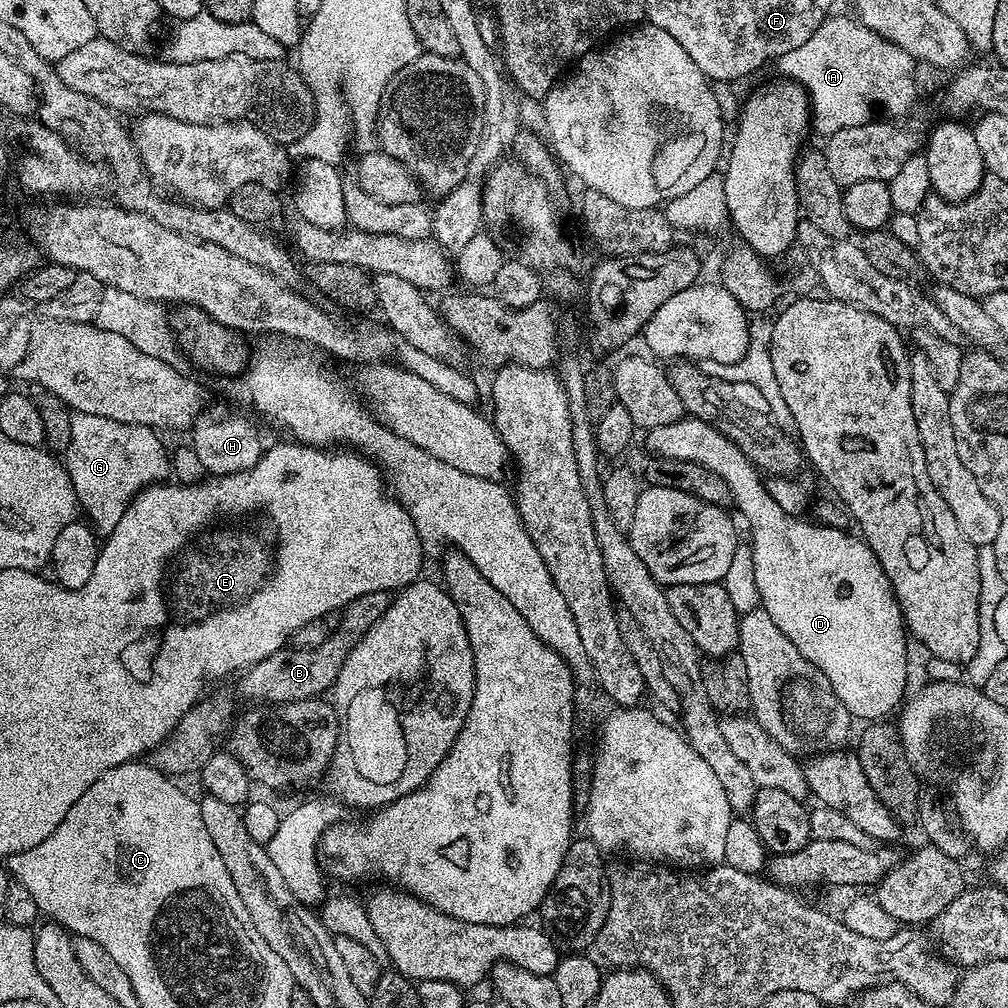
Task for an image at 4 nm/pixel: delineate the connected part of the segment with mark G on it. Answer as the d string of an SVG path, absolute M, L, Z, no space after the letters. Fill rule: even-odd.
M118 424L111 426L100 426L104 428L100 428L97 430L96 434L98 438L84 438L84 434L80 431L80 428L74 428L71 432L71 440L70 446L67 451L64 453L64 465L68 471L68 476L71 479L71 484L75 488L76 501L77 505L81 508L81 511L86 512L86 517L89 520L89 523L93 526L93 529L101 536L106 538L110 533L113 532L114 527L118 526L118 522L121 521L122 514L128 509L129 504L131 503L133 497L137 495L137 493L147 487L149 484L154 484L160 481L163 481L165 477L169 475L170 472L170 452L169 449L166 450L163 442L160 440L159 436L161 436L155 429L142 427L140 425L133 424Z

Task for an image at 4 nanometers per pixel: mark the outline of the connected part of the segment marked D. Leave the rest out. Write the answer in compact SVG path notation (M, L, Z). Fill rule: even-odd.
M682 418L678 422L670 422L670 426L647 429L645 436L648 437L645 438L644 444L649 448L649 453L652 456L682 458L690 462L698 462L698 466L706 466L710 470L714 470L714 474L718 474L718 478L722 478L726 482L726 486L730 486L734 508L737 508L744 515L745 522L752 527L752 580L756 583L757 594L760 595L759 607L763 608L766 614L770 614L770 618L774 618L778 630L782 630L782 634L786 634L786 638L790 638L790 642L794 642L794 646L798 646L798 650L802 650L804 657L814 666L818 666L818 670L822 670L822 674L826 674L830 686L834 686L834 694L838 694L838 698L842 698L842 706L846 706L846 710L851 716L860 722L880 722L891 717L888 715L892 711L893 715L901 707L906 696L904 687L908 684L910 636L904 626L904 616L900 612L900 603L896 601L896 595L890 586L890 578L886 578L886 570L882 570L882 562L878 562L874 550L870 550L868 543L859 535L843 528L830 528L826 524L813 522L811 519L809 519L810 521L799 520L798 517L791 516L788 513L791 511L785 505L774 502L774 498L768 493L768 486L761 470L750 462L750 458L746 458L746 454L734 442L730 442L730 438L726 438L721 432L714 430L714 426L710 426L706 422Z

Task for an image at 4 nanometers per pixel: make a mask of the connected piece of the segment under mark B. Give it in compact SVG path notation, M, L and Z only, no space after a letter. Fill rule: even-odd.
M374 590L374 594L362 594L362 598L354 598L339 613L340 624L344 628L337 630L333 636L325 638L321 644L313 648L292 648L285 646L270 658L252 665L239 677L240 692L244 696L253 696L253 701L265 704L289 704L299 700L314 700L325 695L324 691L335 689L336 679L354 646L362 642L366 630L382 618L382 614L392 604L393 593Z

